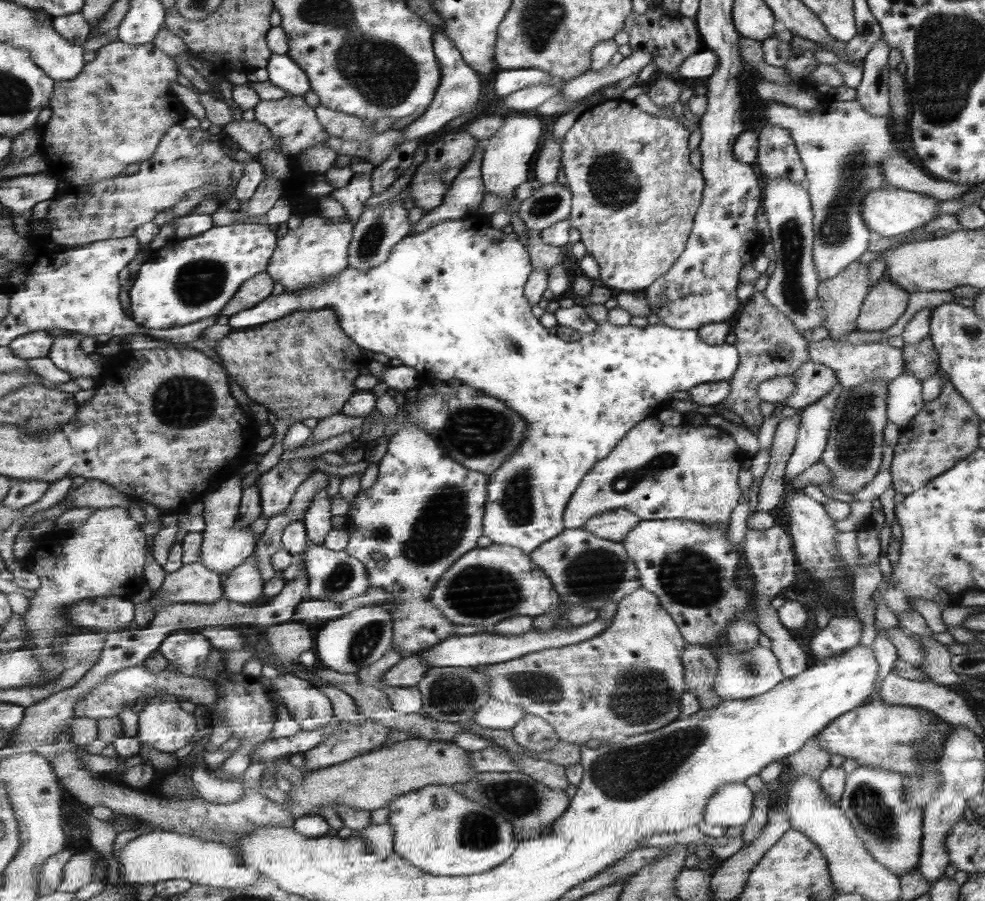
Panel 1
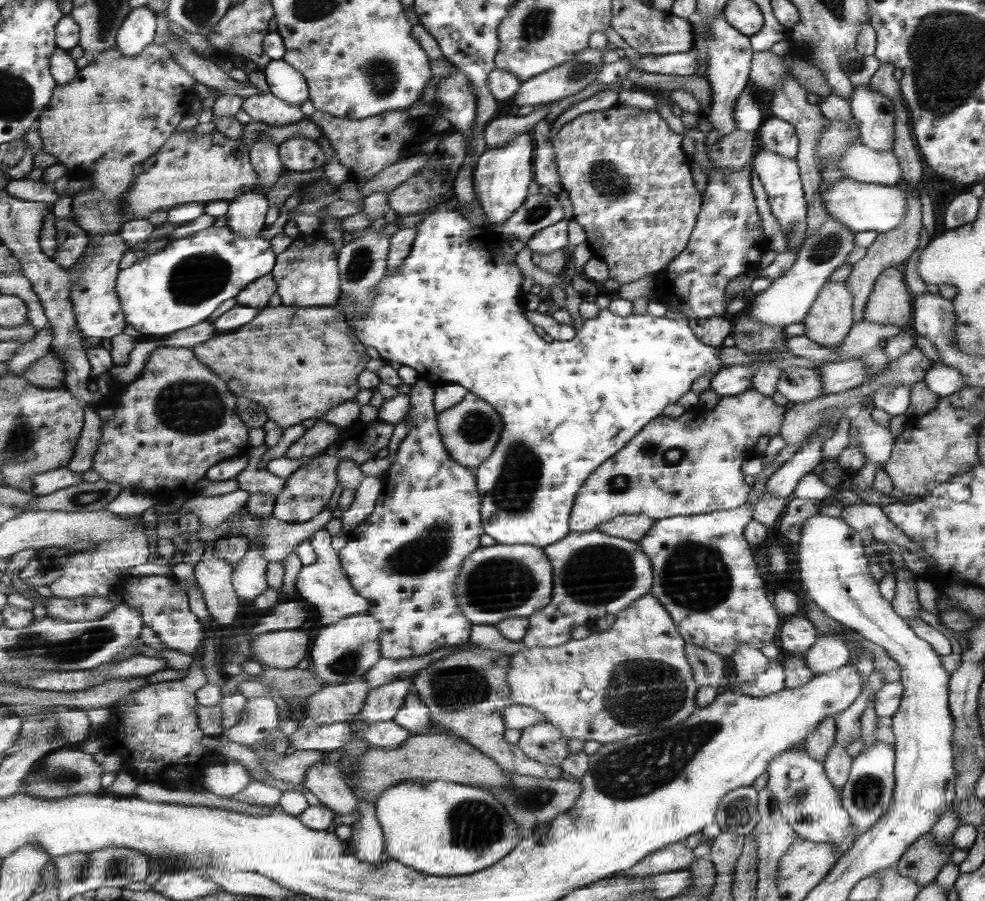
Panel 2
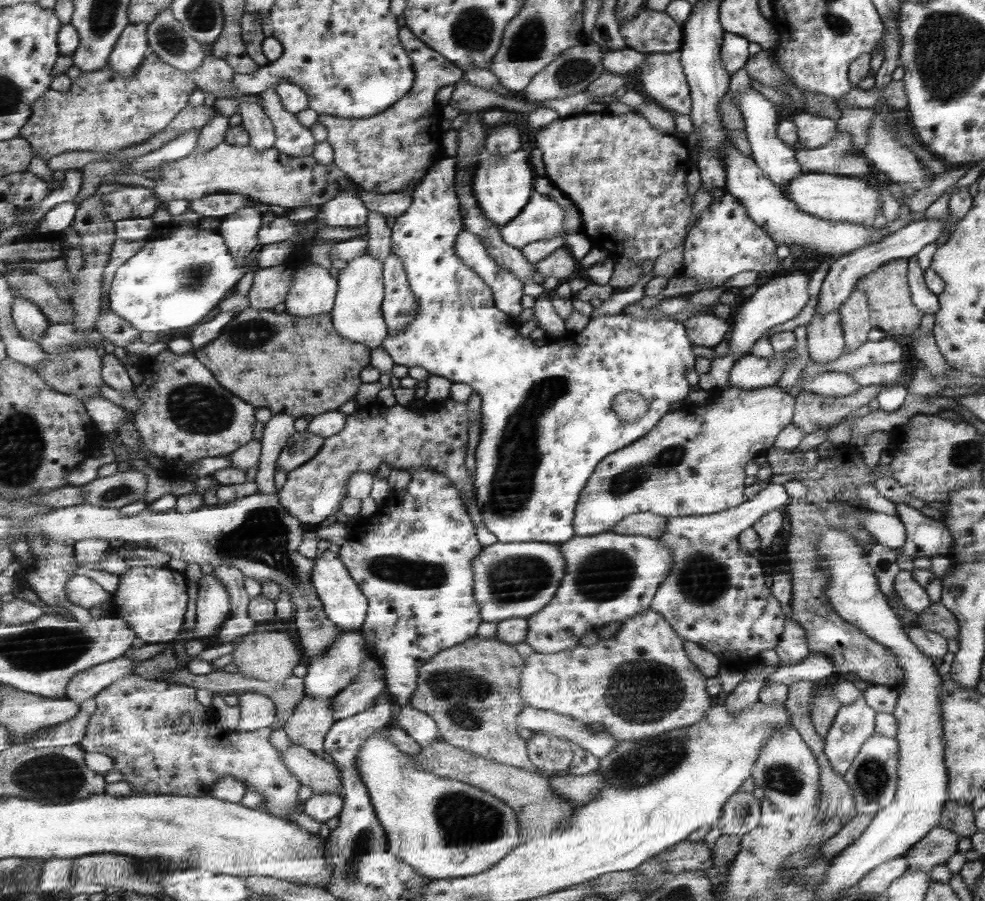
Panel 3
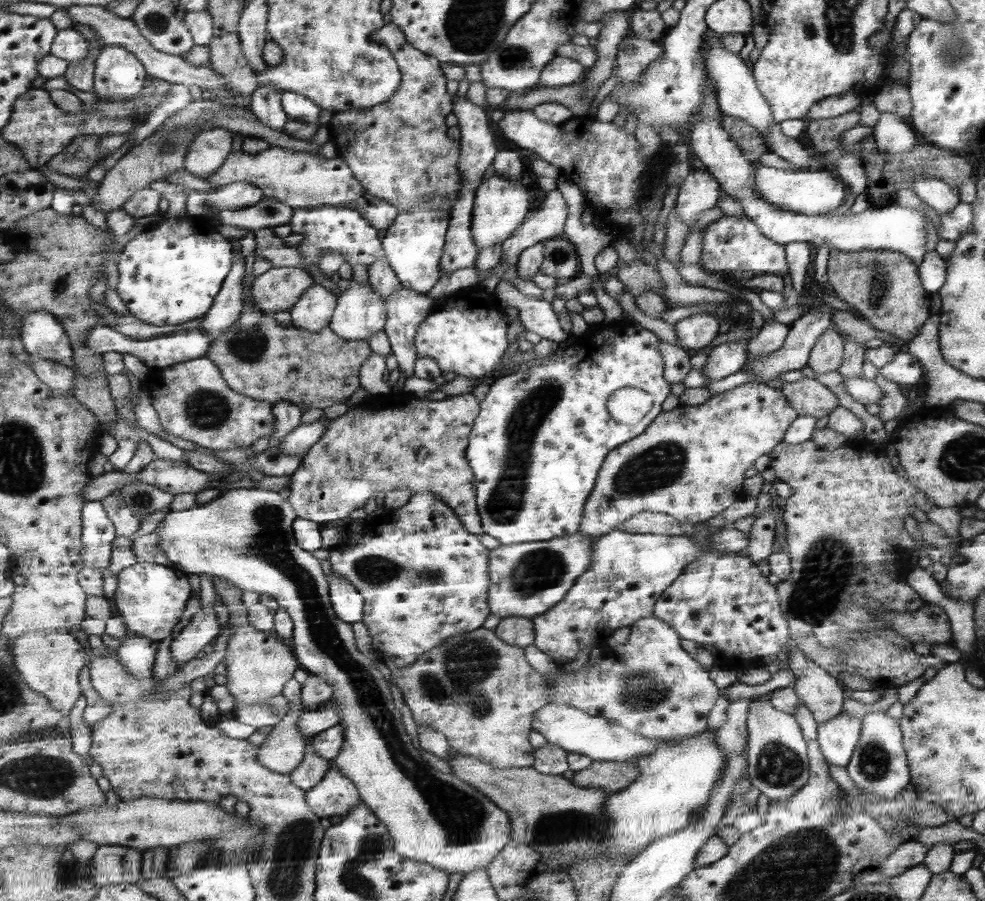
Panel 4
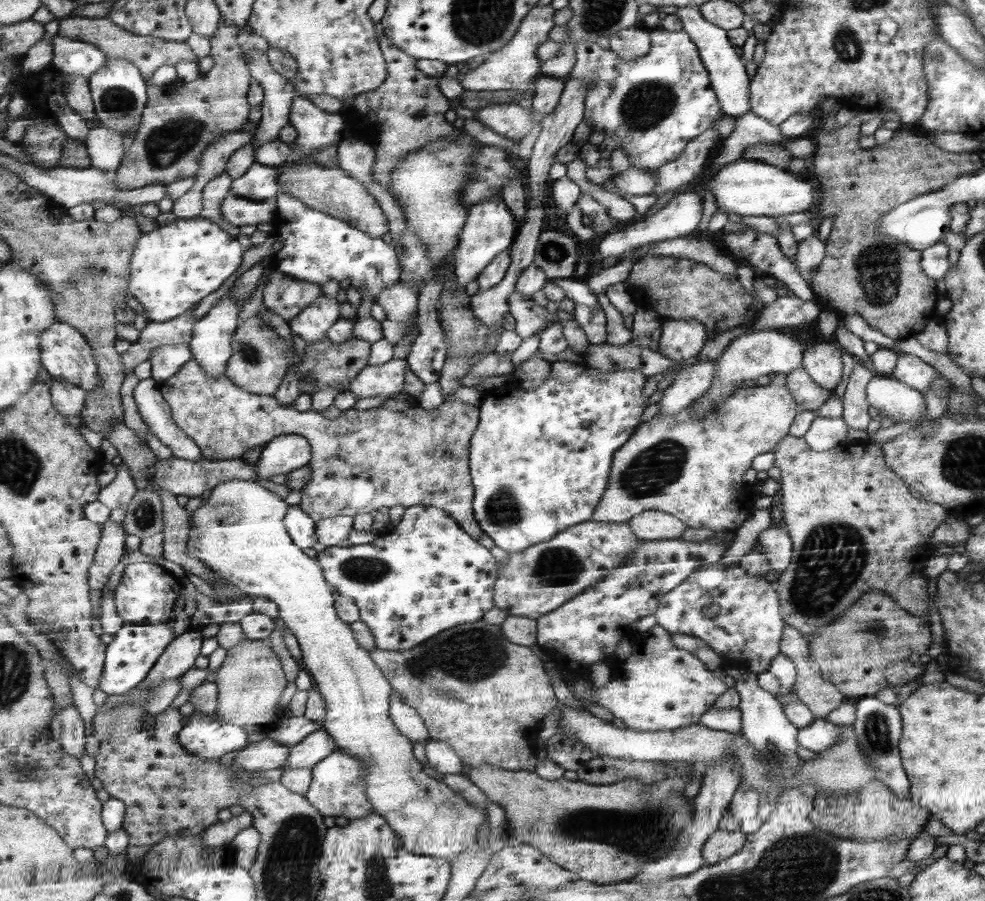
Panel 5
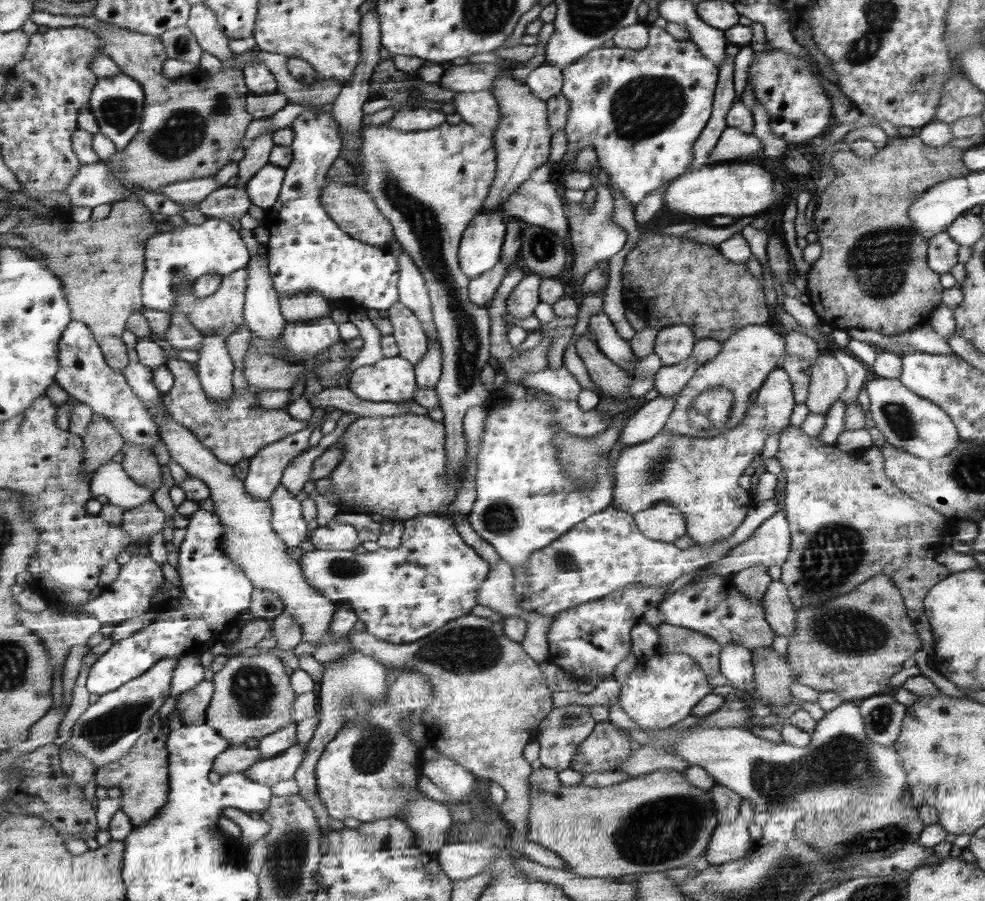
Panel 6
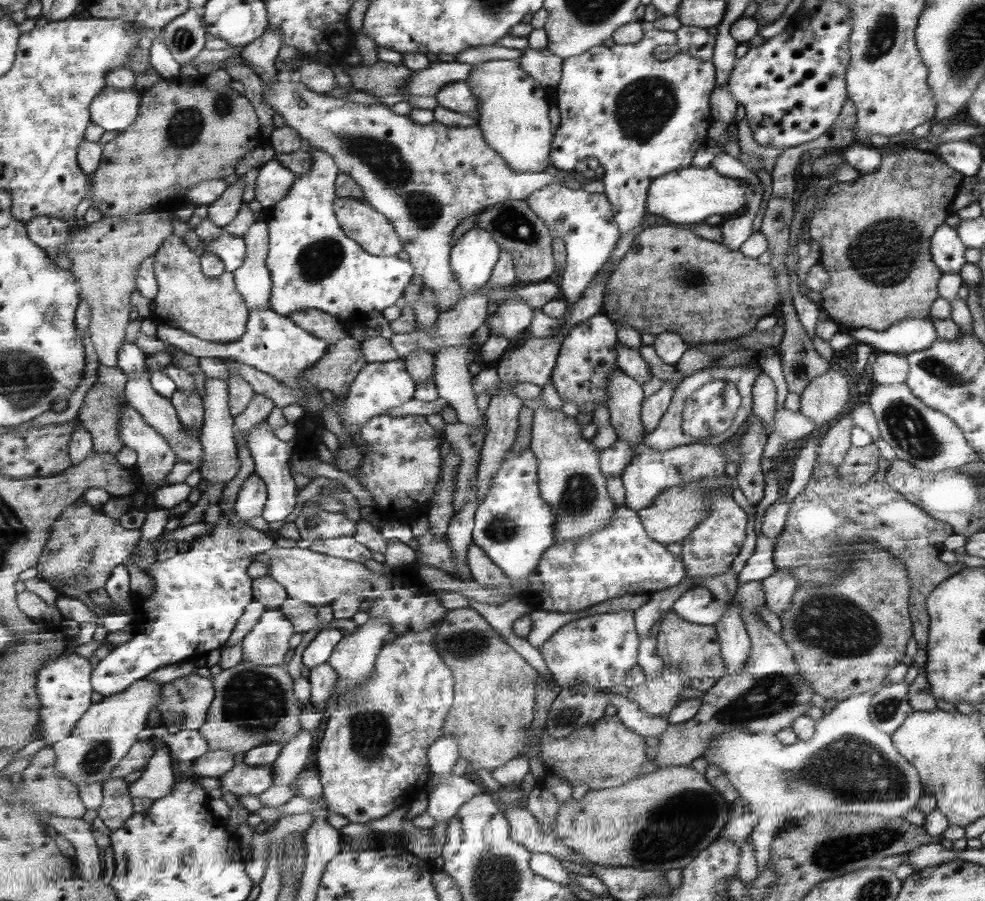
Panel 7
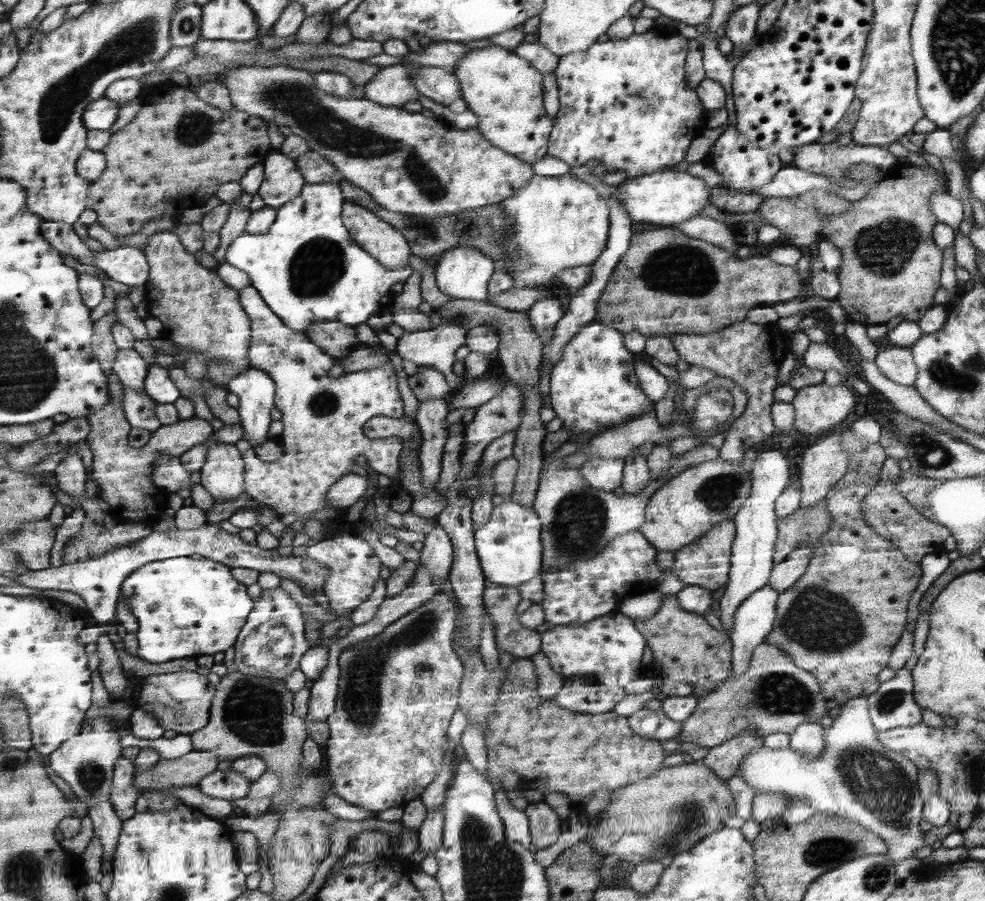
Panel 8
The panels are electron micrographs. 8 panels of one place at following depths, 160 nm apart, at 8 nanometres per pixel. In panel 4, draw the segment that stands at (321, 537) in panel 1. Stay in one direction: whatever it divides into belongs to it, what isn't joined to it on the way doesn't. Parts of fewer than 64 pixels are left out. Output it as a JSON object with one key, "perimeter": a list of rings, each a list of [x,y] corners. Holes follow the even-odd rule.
{"perimeter":[[[331,569],[330,595],[340,619],[355,624],[364,617],[364,596],[350,583]]]}

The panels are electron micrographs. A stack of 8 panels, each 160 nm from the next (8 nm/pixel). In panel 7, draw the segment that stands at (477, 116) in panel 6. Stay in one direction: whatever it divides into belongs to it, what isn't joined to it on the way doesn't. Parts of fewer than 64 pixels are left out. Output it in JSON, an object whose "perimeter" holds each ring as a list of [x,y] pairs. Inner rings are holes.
{"perimeter":[[[467,81],[445,85],[435,97],[439,105],[449,110],[469,116],[473,110],[478,112],[478,98]]]}

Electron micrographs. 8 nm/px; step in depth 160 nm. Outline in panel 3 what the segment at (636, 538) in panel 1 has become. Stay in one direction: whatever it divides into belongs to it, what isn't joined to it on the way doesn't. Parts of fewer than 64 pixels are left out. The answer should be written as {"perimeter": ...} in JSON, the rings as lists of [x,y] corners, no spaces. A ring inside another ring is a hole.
{"perimeter":[[[772,485],[755,493],[751,500],[742,505],[733,506],[718,513],[699,516],[683,516],[669,518],[666,531],[659,540],[674,554],[673,568],[669,576],[662,582],[661,588],[654,594],[651,610],[658,611],[670,626],[682,637],[711,651],[722,661],[722,667],[739,667],[757,660],[762,650],[773,650],[779,642],[779,634],[783,632],[782,605],[773,595],[773,591],[763,584],[763,570],[759,560],[753,558],[742,549],[737,538],[746,529],[751,529],[759,517],[787,505],[791,499],[784,485]]]}

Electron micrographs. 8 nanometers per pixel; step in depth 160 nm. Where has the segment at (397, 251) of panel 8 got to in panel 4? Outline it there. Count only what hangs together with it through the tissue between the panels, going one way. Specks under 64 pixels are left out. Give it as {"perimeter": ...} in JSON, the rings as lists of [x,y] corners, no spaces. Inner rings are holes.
{"perimeter":[[[271,146],[259,154],[233,150],[227,162],[207,182],[217,188],[233,182],[253,182],[263,190],[265,198],[275,198],[293,209],[307,209],[309,212],[321,211],[325,207],[345,207],[359,212],[377,231],[389,230],[400,214],[399,208],[387,200],[371,195],[341,156],[325,158],[321,154],[295,152],[279,146]]]}

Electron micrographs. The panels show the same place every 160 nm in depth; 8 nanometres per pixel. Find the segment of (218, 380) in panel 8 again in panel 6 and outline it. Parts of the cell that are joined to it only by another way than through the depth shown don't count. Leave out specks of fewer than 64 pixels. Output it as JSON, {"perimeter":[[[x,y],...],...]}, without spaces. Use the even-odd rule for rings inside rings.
{"perimeter":[[[245,266],[233,274],[225,275],[220,289],[206,297],[196,295],[194,284],[186,285],[183,281],[179,281],[174,288],[174,308],[171,314],[187,315],[191,325],[199,329],[204,337],[219,335],[229,338],[239,330],[239,326],[246,325],[244,306],[249,278],[250,270]]]}

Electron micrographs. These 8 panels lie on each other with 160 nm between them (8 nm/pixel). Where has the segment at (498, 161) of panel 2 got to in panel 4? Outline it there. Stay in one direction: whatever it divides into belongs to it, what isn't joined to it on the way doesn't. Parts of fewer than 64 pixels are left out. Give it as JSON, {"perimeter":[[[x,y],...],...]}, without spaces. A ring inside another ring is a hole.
{"perimeter":[[[492,174],[484,179],[480,188],[477,188],[473,212],[473,236],[477,249],[483,251],[488,247],[501,245],[523,223],[523,219],[531,208],[531,187],[521,181],[503,179],[502,175]]]}

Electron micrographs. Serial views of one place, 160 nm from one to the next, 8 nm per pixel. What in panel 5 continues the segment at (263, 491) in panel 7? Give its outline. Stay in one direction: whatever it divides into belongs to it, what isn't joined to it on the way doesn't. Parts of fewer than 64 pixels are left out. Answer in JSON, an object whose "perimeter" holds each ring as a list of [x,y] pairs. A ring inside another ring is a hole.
{"perimeter":[[[283,434],[275,437],[271,442],[264,445],[261,459],[256,463],[257,471],[255,480],[272,480],[277,475],[287,475],[309,465],[311,462],[311,446],[309,441],[300,434]]]}

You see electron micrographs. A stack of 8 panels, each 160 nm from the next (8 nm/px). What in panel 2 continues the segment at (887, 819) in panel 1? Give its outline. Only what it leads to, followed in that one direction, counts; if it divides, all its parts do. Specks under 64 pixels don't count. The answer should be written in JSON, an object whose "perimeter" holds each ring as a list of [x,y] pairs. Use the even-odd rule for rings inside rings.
{"perimeter":[[[873,742],[852,759],[848,779],[839,790],[840,802],[859,836],[873,828],[879,817],[890,808],[894,793],[894,747]]]}

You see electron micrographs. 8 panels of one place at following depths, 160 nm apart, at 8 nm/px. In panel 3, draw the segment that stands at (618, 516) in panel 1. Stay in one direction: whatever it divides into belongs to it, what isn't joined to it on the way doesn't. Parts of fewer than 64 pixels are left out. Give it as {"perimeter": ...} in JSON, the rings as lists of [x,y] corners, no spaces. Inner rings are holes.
{"perimeter":[[[631,513],[613,527],[615,534],[647,535],[659,539],[666,531],[667,517],[653,513]]]}

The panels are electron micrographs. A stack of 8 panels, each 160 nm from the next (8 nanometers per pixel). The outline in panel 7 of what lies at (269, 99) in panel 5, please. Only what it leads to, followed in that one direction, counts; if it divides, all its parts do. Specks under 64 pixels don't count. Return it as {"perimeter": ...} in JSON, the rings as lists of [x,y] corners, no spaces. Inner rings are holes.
{"perimeter":[[[244,175],[230,180],[229,189],[221,196],[221,199],[210,206],[208,218],[222,230],[224,226],[231,224],[239,210],[244,207],[245,182]]]}

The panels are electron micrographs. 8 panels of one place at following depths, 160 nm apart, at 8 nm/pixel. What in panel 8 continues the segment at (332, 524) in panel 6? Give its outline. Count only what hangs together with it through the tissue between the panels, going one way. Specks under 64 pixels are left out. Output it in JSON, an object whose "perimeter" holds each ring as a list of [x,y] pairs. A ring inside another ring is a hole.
{"perimeter":[[[350,529],[338,537],[327,537],[307,546],[305,555],[328,568],[324,592],[328,597],[329,606],[337,615],[352,614],[374,593],[375,585],[381,578],[381,566],[384,565],[375,548]]]}

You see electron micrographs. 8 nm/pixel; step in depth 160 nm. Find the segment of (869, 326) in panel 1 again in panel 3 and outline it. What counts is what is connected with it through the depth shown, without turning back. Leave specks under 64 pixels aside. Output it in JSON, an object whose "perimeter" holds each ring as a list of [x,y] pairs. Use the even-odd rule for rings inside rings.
{"perimeter":[[[895,259],[885,262],[873,272],[862,276],[854,284],[857,290],[862,290],[868,306],[868,314],[881,333],[886,335],[899,335],[903,340],[908,340],[910,336],[919,329],[922,323],[922,310],[913,303],[907,285],[907,259]]]}

